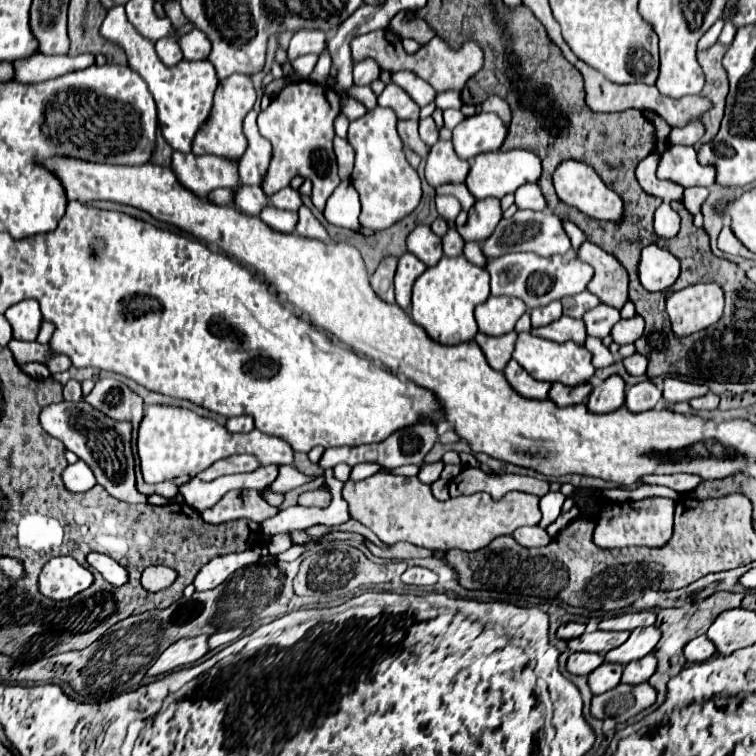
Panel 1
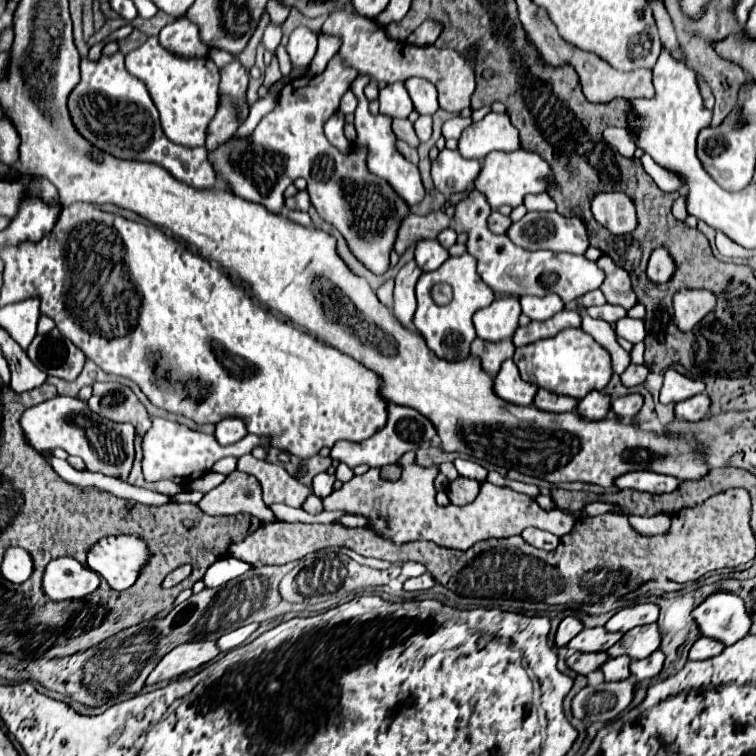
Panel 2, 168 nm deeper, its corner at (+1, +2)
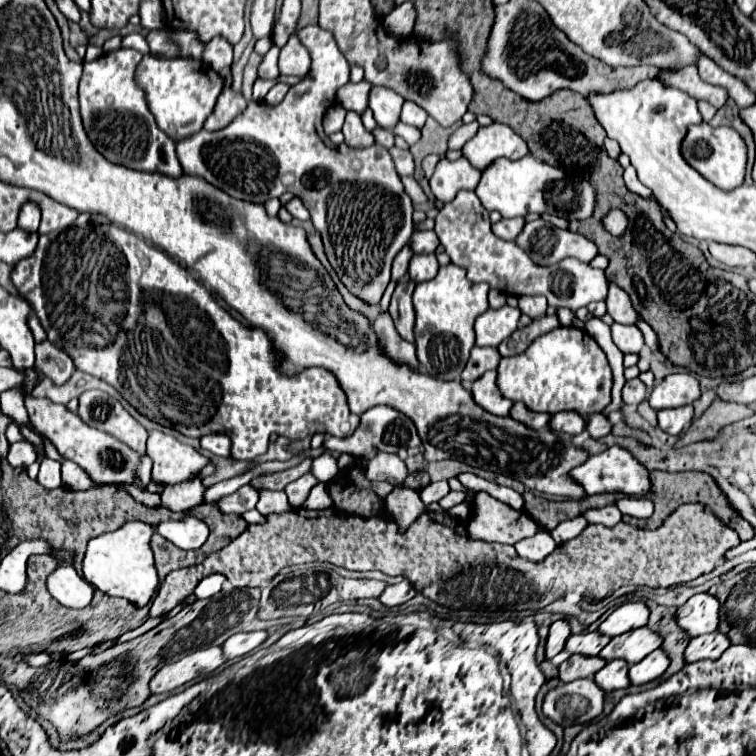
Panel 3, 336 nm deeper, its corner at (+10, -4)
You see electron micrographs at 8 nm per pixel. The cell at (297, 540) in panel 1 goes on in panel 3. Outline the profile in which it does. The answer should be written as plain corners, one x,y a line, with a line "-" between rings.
686,503
678,507
656,531
646,531
638,527
630,527
626,523
618,523
614,527
604,527
604,525
588,525
578,537
562,543
556,547
554,553
550,553
544,561
540,563
530,563
524,561
522,557
516,555
516,549
510,545
502,543
486,543
486,541
476,541
466,535
464,521
458,517
452,517
448,513
430,513
424,511
406,531
404,535
398,531
398,525
392,519
386,517
358,517
358,515
348,515
342,511
306,511
306,509
290,509
286,513
272,513
266,517
264,523
258,525
248,525
246,531
234,539
230,545
220,549
218,553
212,553
206,561
202,561
196,567
186,567
170,573
150,607
148,617
162,617
170,609
174,609
178,603
182,603
186,597
190,597
196,589
196,585
212,575
220,573
224,575
234,587
260,587
262,583
274,579
280,569
288,565
300,565
300,563
332,563
336,567
344,567
350,571
382,571
386,575
400,575
408,579
418,593
424,597
450,607
450,609
474,609
474,611
484,611
484,609
510,609
510,611
538,611
552,601
560,599
566,595
570,589
572,581
572,591
582,595
584,599
592,601
602,601
614,593
614,589
620,589
622,585
648,585
648,587
672,587
678,583
688,583
704,573
710,573
722,555
736,547
740,543
738,535
722,521
718,521
704,505
692,505

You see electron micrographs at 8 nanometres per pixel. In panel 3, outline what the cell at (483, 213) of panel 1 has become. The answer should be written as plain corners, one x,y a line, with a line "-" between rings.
512,217
512,219
500,219
498,223
492,225
492,231
500,237
500,239
506,239
506,241
514,241
522,229
526,225
526,219
524,217

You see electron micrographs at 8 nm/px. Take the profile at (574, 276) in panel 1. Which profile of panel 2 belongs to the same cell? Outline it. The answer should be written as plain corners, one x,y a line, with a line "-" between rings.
471,191
467,199
457,203
455,213
455,231
467,233
467,251
477,259
477,275
493,289
495,295
535,295
545,297
549,293
557,293
565,303
575,297
599,289
603,283
603,271
595,265
595,261
585,259
583,255
573,253
553,253
553,251
527,251
523,247
513,245
505,235
495,235
487,229
487,217
491,207
483,199
479,191

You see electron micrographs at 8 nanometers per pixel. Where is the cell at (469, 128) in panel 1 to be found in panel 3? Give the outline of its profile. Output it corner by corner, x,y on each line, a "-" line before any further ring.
492,123
488,127
480,127
476,137
472,137
464,145
462,153
478,171
484,171
500,157
506,157
512,161
522,159
528,153
528,145
510,127
502,123

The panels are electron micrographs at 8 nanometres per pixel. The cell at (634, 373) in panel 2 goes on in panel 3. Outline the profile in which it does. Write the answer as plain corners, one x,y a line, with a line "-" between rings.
640,379
626,381
622,389
622,399
626,405
640,405
646,399
646,385

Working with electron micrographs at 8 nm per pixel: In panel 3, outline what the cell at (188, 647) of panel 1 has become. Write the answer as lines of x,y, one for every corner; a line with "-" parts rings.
208,647
200,649
198,653
186,655
182,661
176,661
172,665
162,667
154,679
150,681
152,693
168,693
174,691
198,677
210,675
220,665
224,665
228,659
222,653
222,647

